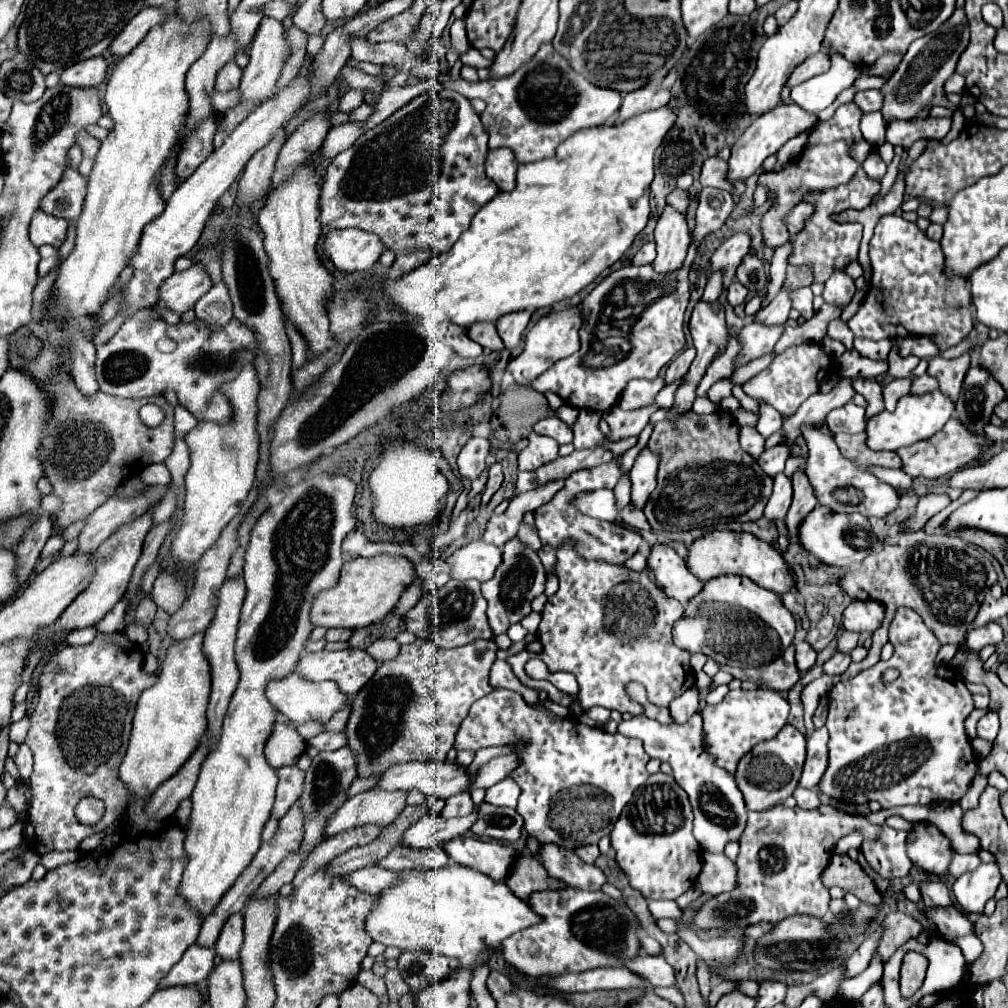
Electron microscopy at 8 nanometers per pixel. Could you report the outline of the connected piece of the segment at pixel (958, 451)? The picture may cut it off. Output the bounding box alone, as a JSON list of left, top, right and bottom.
[899,416,993,478]

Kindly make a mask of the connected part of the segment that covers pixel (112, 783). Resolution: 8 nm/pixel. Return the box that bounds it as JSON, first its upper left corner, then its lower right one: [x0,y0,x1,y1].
[23,632,157,854]

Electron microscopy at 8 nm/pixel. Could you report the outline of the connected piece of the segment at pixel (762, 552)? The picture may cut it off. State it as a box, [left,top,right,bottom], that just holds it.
[687,530,795,594]

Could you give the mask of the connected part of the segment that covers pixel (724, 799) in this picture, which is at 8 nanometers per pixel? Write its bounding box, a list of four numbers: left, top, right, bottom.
[617,714,747,854]

